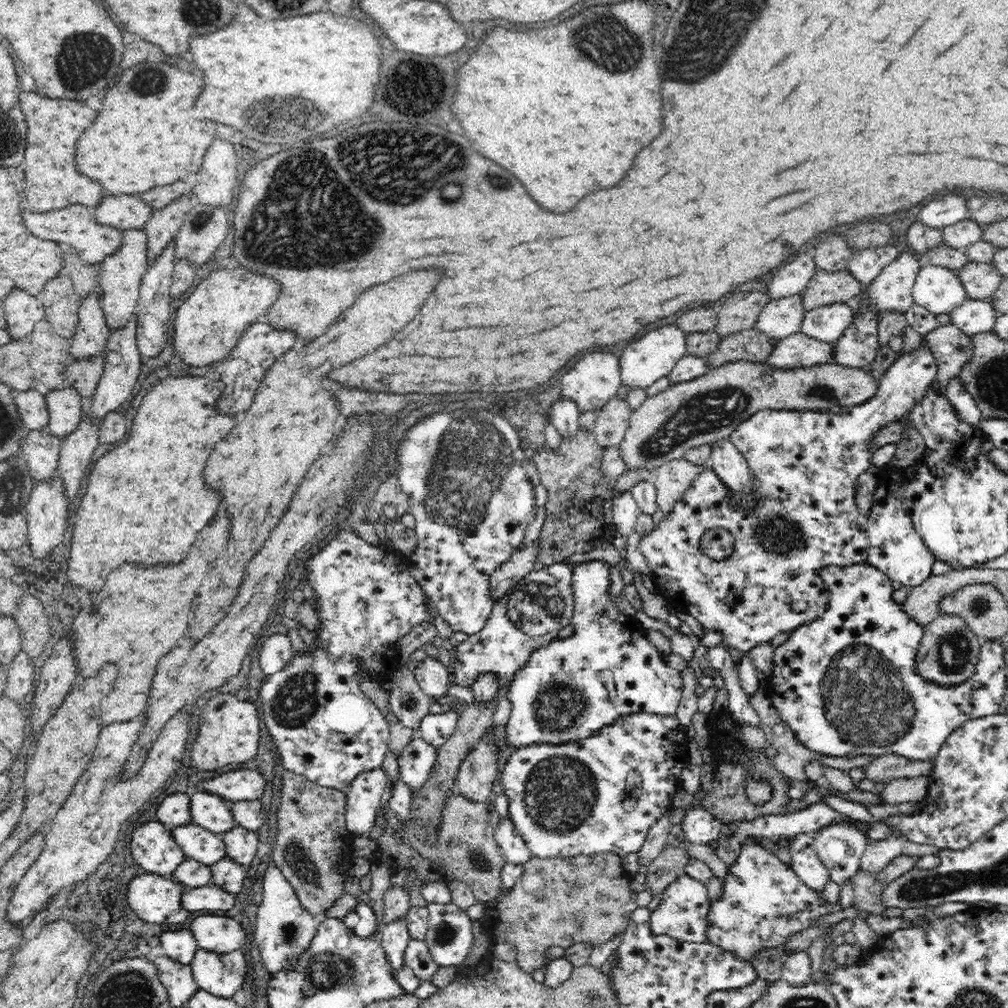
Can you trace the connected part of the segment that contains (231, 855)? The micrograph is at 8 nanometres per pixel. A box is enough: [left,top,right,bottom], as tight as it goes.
[221,825,259,869]

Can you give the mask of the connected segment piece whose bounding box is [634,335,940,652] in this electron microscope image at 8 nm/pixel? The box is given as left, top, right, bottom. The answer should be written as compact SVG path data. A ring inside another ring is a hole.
M922 335L922 338L918 340L918 346L901 351L900 357L885 372L884 378L879 381L879 389L874 394L874 397L863 404L851 407L851 411L848 413L840 415L837 411L759 410L753 417L746 420L741 426L738 426L729 439L734 443L738 451L742 453L742 457L746 459L747 472L750 472L750 486L748 486L746 494L740 496L738 492L728 488L728 485L717 476L714 469L702 470L690 484L682 499L674 504L672 512L664 514L664 518L658 524L652 524L652 527L646 534L640 534L640 539L634 544L638 548L638 552L644 556L646 564L648 564L648 570L650 570L648 575L654 581L657 593L667 598L669 603L674 602L674 600L680 600L684 610L690 616L697 618L704 630L715 629L721 631L725 635L726 646L737 648L743 652L750 650L750 648L758 644L768 643L777 634L792 632L792 630L796 630L820 618L828 610L831 597L822 572L831 566L839 569L848 569L849 566L866 563L867 542L865 530L867 515L862 514L855 504L854 482L856 482L858 474L862 474L871 464L872 453L869 450L868 442L872 439L873 433L876 433L881 427L898 421L901 417L906 418L906 410L910 410L910 405L935 382L939 368L938 360L936 360L934 353L931 351L927 335ZM713 528L723 528L734 537L732 556L722 560L714 560L707 554L704 554L704 551L701 549L701 538L708 529Z

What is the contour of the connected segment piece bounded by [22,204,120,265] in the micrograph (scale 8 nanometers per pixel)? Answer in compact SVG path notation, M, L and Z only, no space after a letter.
M72 204L61 209L49 210L44 214L34 214L34 212L24 210L22 216L24 216L24 226L28 228L28 232L42 238L42 240L54 241L56 244L70 243L70 246L73 246L79 254L82 262L88 264L100 264L102 259L112 254L120 243L120 231L114 227L96 224L94 207L87 207L84 204Z

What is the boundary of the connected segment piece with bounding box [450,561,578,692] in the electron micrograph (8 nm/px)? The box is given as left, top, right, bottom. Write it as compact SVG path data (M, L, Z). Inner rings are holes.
M563 561L537 568L494 602L484 628L468 635L468 639L452 652L451 682L470 689L479 676L494 675L498 692L506 692L515 674L526 666L532 652L556 639L559 630L570 623L573 604L571 584L577 566Z

